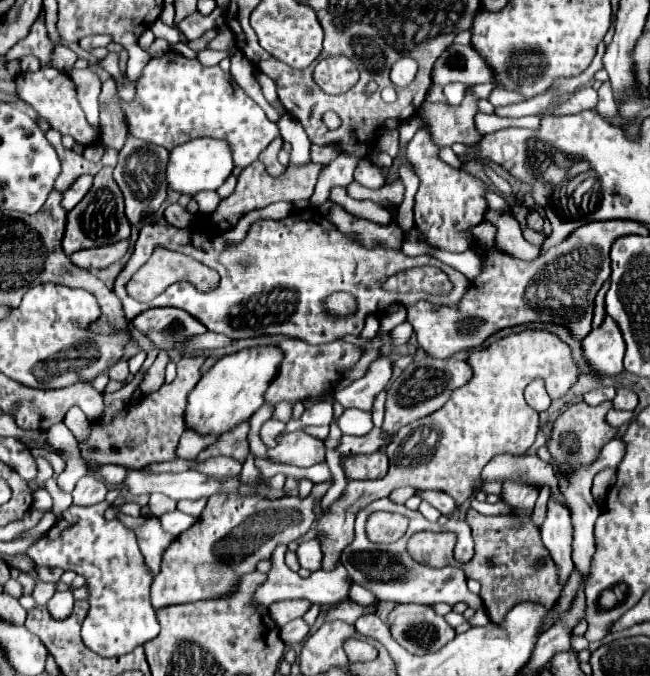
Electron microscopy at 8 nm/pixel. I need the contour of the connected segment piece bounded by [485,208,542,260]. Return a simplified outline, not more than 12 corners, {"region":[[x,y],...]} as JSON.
{"region":[[487,208],[485,220],[497,226],[495,246],[523,260],[539,256],[542,245],[521,236],[511,212]]}

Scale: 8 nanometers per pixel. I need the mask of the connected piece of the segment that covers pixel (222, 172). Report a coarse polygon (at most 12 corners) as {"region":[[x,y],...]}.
{"region":[[185,142],[171,150],[167,186],[195,196],[217,190],[233,170],[225,142]]}

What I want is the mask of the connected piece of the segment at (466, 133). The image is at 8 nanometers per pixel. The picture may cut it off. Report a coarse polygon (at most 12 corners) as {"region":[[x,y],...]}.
{"region":[[467,92],[461,106],[423,104],[433,142],[473,146],[478,99]]}

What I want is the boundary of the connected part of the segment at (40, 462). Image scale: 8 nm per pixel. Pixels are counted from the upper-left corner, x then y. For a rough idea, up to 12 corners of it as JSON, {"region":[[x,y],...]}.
{"region":[[35,456],[35,488],[45,488],[53,476],[51,464],[43,456]]}

